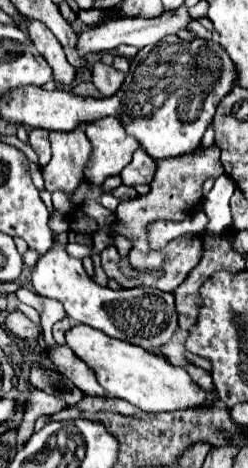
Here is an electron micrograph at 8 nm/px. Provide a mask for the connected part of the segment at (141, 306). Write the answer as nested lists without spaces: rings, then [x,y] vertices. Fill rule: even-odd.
[[[53,244],[51,250],[39,258],[37,266],[33,268],[31,282],[37,294],[59,300],[73,322],[87,324],[91,328],[105,332],[111,338],[141,346],[155,354],[159,354],[161,348],[179,330],[175,296],[171,292],[161,292],[145,286],[121,290],[101,286],[87,274],[87,270],[81,266],[81,260],[67,256],[65,246]]]

